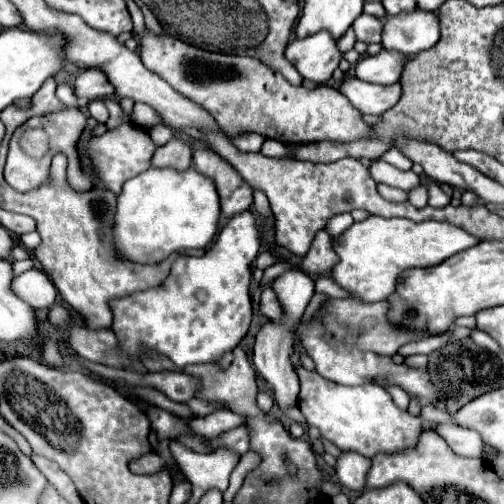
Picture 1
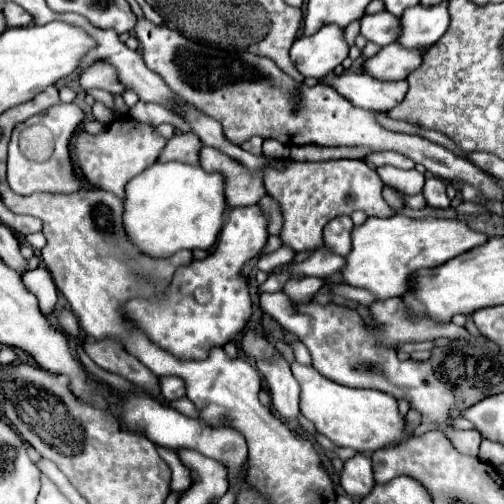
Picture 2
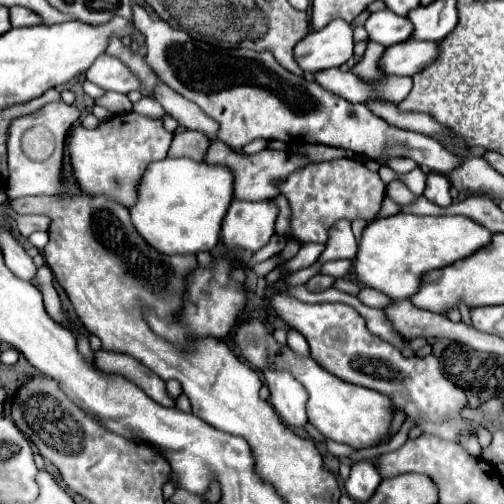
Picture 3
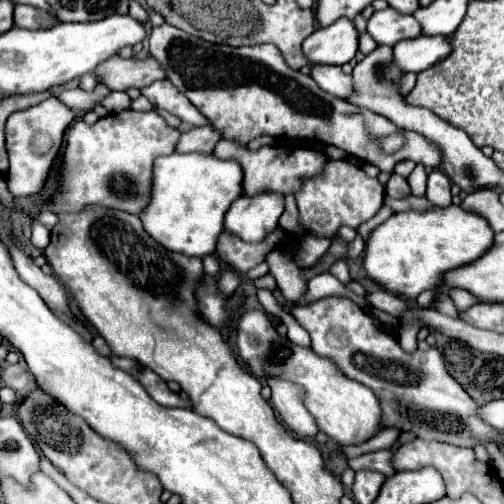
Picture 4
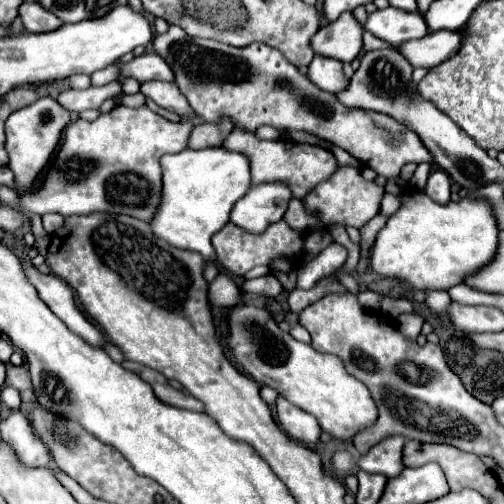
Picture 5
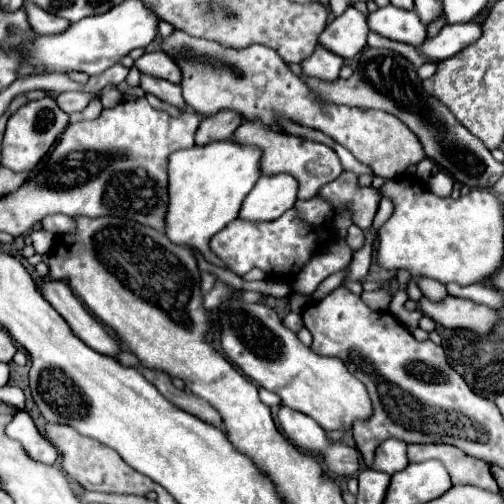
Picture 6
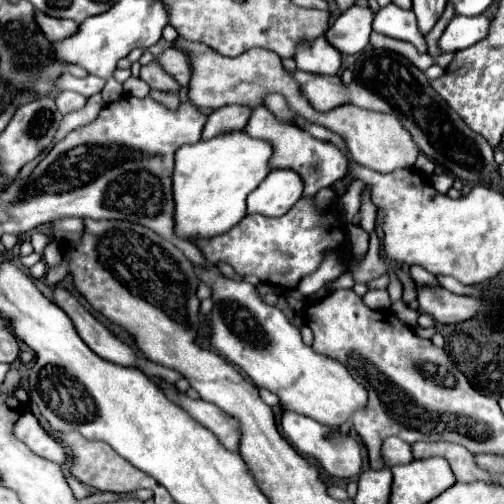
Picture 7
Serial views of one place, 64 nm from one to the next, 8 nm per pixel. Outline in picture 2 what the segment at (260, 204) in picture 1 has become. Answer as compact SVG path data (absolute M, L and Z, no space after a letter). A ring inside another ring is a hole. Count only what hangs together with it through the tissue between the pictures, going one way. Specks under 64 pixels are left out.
M262 196L258 206L262 208L264 216L268 219L268 232L271 236L278 236L280 234L280 228L282 228L282 214L280 214L280 208L278 204L270 198L270 196Z

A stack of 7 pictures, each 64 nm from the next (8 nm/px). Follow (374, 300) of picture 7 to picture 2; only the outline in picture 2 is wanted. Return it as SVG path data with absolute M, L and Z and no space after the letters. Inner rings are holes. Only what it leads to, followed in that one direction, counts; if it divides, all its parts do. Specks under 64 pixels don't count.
M303 277L300 280L288 280L282 288L282 292L294 302L294 304L308 304L310 298L324 286L322 278Z

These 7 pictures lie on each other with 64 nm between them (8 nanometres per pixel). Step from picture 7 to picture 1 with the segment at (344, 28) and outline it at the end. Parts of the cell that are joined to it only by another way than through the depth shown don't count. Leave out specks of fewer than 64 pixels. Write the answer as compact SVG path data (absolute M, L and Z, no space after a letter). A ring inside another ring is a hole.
M318 32L304 40L290 42L284 56L304 80L312 80L316 84L328 82L342 58L336 48L336 40L328 32Z

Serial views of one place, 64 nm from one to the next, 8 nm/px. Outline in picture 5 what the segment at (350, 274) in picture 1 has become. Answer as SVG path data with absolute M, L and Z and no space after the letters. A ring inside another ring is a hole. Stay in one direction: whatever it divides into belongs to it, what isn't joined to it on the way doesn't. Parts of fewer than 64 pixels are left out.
M410 192L402 194L402 206L392 214L386 226L378 232L376 242L370 250L370 268L386 278L404 282L410 290L448 290L464 280L464 276L482 268L496 254L498 246L498 228L494 212L488 202L470 200L468 196L460 202L448 202L446 206L436 204L426 194Z

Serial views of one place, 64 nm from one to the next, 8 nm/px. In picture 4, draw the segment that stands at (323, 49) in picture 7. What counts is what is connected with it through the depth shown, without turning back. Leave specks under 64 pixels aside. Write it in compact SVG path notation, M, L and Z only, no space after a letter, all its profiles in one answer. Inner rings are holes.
M316 66L312 68L312 78L316 78L316 84L320 84L320 88L324 88L332 96L350 98L354 94L352 76L344 74L340 66Z

